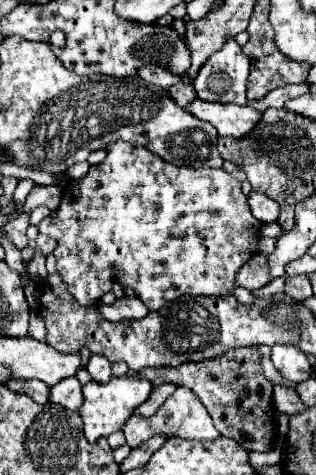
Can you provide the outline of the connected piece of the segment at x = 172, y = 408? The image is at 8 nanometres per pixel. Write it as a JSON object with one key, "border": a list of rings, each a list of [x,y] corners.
{"border":[[[175,389],[175,393],[157,409],[153,417],[135,417],[131,415],[123,427],[125,439],[129,447],[137,447],[143,441],[147,441],[153,435],[165,435],[165,437],[181,437],[181,439],[199,439],[199,441],[213,441],[219,437],[219,431],[215,429],[211,415],[207,409],[201,405],[201,401],[191,395],[189,389]]]}

